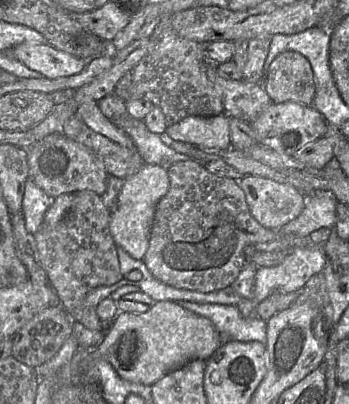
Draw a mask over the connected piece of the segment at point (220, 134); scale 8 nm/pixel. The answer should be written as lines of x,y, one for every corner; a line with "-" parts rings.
225,113
213,117
189,116
167,126
164,135
204,148
227,149
231,147
230,116

